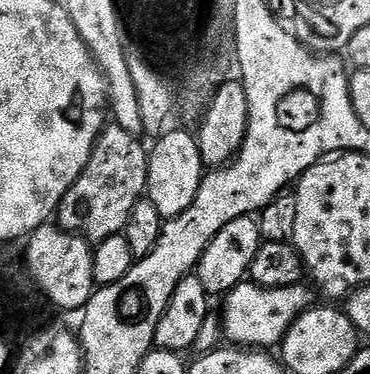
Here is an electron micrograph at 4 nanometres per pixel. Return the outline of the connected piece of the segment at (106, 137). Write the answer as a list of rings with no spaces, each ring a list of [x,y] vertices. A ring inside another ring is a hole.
[[[117,126],[103,127],[98,141],[94,143],[92,154],[86,163],[86,169],[76,178],[76,182],[64,194],[64,198],[58,204],[56,223],[66,232],[75,232],[97,246],[104,242],[104,238],[112,238],[122,234],[125,230],[129,216],[138,200],[146,196],[146,165],[148,163],[147,145],[142,145],[137,135],[128,133]]]

